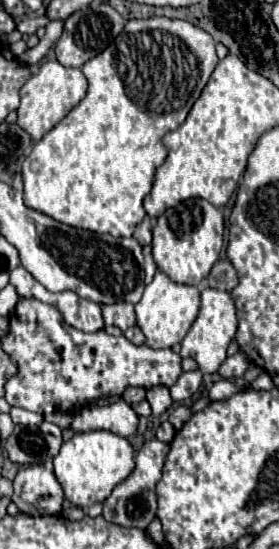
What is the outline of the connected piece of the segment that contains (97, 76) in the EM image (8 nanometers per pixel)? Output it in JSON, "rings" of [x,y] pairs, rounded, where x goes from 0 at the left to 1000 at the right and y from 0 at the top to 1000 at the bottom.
{"rings":[[[591,31],[462,35],[405,82],[405,93],[384,86],[290,122],[319,148],[305,180],[168,239],[82,293],[90,373],[254,413],[391,424],[405,432],[470,432],[491,406],[527,392],[513,362],[541,348],[548,315],[599,286],[584,246],[663,220],[778,122],[778,100],[749,60],[670,38]]]}

